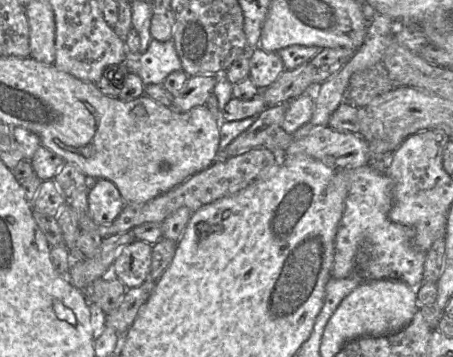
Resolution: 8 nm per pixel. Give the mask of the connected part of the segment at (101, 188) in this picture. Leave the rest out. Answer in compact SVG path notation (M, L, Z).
M99 179L88 191L89 213L98 225L111 225L126 204L118 188L109 180Z

